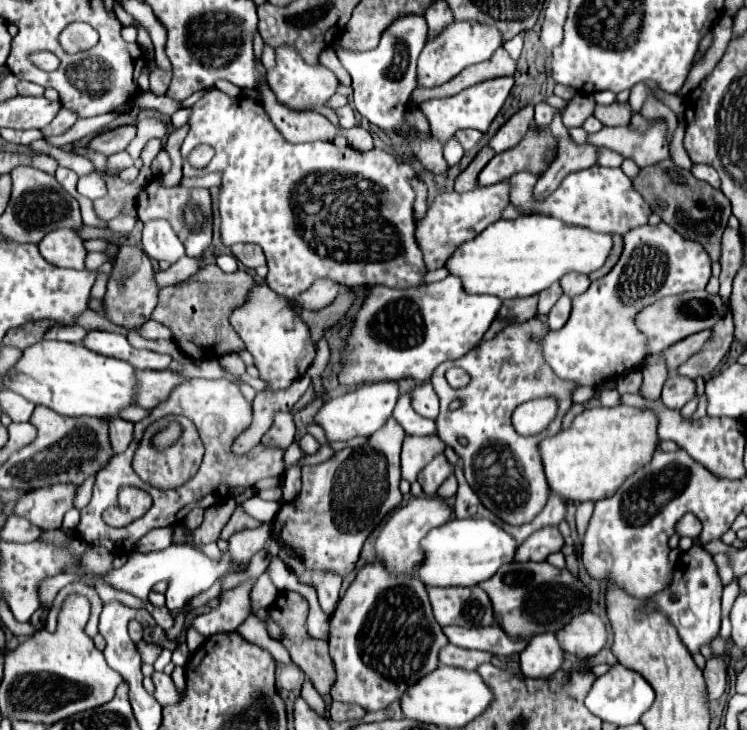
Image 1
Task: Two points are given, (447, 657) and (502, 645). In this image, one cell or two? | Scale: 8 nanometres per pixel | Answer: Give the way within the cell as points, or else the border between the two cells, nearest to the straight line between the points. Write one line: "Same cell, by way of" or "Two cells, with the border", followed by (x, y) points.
Two cells, with the border (449, 643), (454, 644), (454, 646), (459, 646), (460, 648), (486, 651), (493, 655)

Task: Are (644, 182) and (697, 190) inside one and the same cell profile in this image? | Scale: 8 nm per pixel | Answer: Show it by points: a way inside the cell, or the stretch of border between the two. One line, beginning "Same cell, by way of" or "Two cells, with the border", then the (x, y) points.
Same cell, by way of (667, 195)

